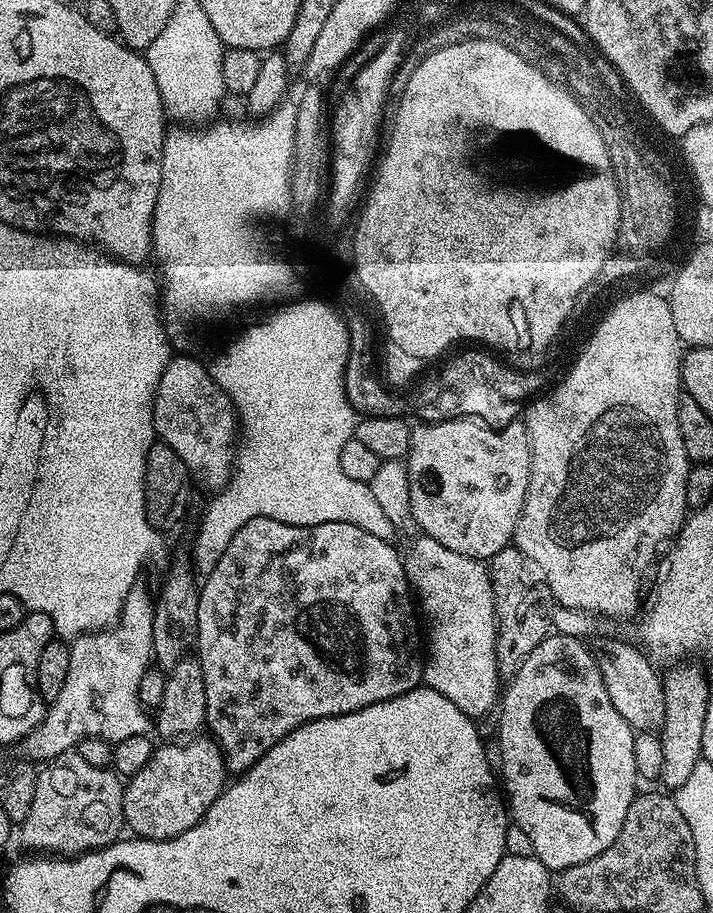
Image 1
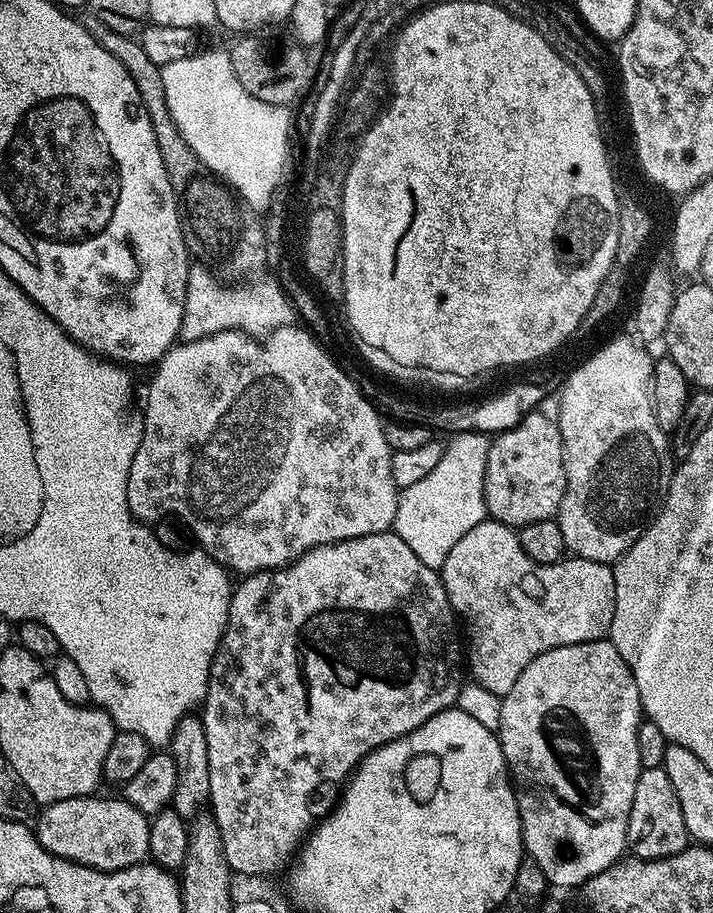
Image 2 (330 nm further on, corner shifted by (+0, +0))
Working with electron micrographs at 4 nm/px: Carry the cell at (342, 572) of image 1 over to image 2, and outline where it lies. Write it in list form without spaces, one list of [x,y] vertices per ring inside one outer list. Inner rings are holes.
[[[392,530],[350,538],[337,544],[323,544],[302,553],[285,568],[253,572],[241,580],[244,581],[237,583],[232,590],[228,625],[216,651],[212,669],[208,671],[208,693],[202,705],[206,754],[210,758],[208,804],[210,815],[218,822],[226,862],[233,873],[237,877],[272,876],[275,872],[285,871],[286,865],[297,855],[298,849],[313,831],[318,820],[316,795],[327,784],[343,785],[361,760],[365,760],[375,748],[413,732],[422,726],[422,722],[434,718],[434,714],[453,707],[459,701],[456,699],[460,696],[462,644],[456,641],[458,617],[450,606],[439,571],[426,566],[426,562],[422,562],[422,558],[418,558],[418,554],[414,554],[414,550],[410,550],[410,546],[406,546],[406,542],[402,542],[402,538],[398,538]]]

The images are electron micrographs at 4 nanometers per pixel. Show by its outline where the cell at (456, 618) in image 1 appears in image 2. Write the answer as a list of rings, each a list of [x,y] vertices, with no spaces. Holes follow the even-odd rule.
[[[486,518],[474,530],[467,534],[462,534],[458,542],[454,545],[454,550],[446,554],[446,562],[438,570],[440,580],[444,583],[444,589],[448,595],[448,601],[453,612],[461,621],[468,620],[468,644],[466,640],[466,664],[472,667],[472,676],[495,698],[503,698],[514,687],[514,682],[518,682],[518,674],[538,658],[546,650],[554,650],[558,646],[570,646],[571,644],[581,644],[587,640],[603,640],[612,631],[612,619],[614,618],[614,574],[612,568],[602,562],[590,562],[579,558],[565,558],[558,561],[557,564],[536,564],[522,550],[522,542],[518,535],[517,529],[511,524],[503,524],[500,520]]]

